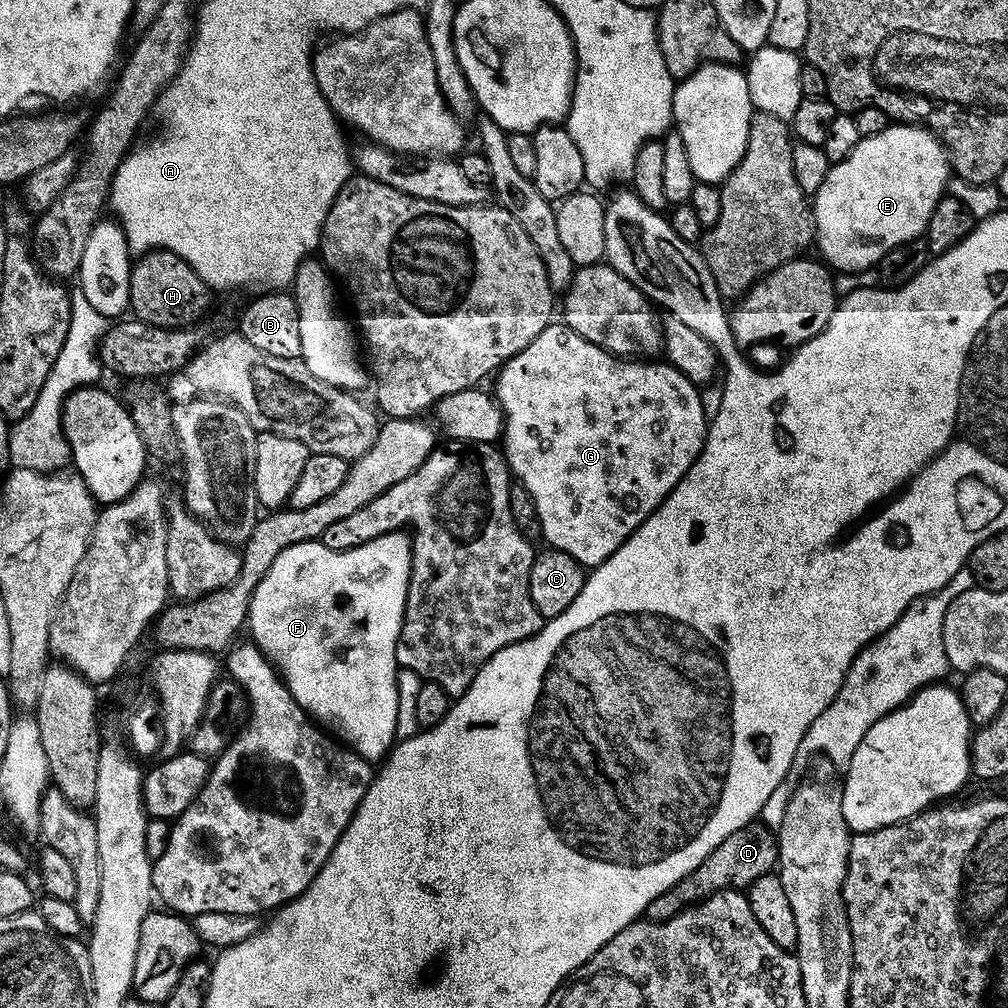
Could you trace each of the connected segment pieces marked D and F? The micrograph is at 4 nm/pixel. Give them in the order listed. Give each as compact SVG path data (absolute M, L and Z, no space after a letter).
M753 822L742 830L734 830L726 842L718 842L708 857L686 878L679 880L670 890L666 890L654 902L650 902L646 913L650 920L669 920L684 908L690 908L706 896L715 892L747 890L758 878L769 875L777 867L780 859L778 836L763 822Z
M400 530L388 532L384 536L374 538L362 546L351 548L350 550L342 550L341 552L330 550L325 544L321 544L319 540L311 540L310 542L302 542L301 544L290 546L286 550L282 550L282 554L278 554L278 558L274 558L274 566L270 566L270 570L266 570L262 582L258 582L248 607L246 628L247 631L252 631L252 636L250 636L251 643L262 650L264 657L280 673L292 697L300 703L300 707L308 713L309 717L315 718L317 721L320 719L321 722L319 721L319 723L321 725L329 724L329 726L324 726L331 729L353 752L356 752L360 757L369 762L383 761L398 740L395 734L395 723L398 722L396 646L400 642L404 608L410 603L408 581L414 575L414 544L409 537L407 540L404 535L405 533Z

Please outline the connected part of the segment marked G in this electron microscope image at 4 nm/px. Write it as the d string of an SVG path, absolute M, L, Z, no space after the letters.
M553 322L526 346L514 358L510 358L495 373L496 389L494 395L500 411L504 413L504 430L502 433L502 451L508 462L508 471L518 479L519 487L524 488L534 498L534 506L540 519L540 534L549 545L574 558L585 566L604 564L620 547L631 538L634 530L642 526L644 519L664 501L678 486L680 479L690 470L690 466L704 449L704 439L708 436L710 417L702 410L701 389L690 382L677 368L667 362L645 362L640 358L621 358L612 356L606 350L586 342L582 334L570 330L563 322Z

